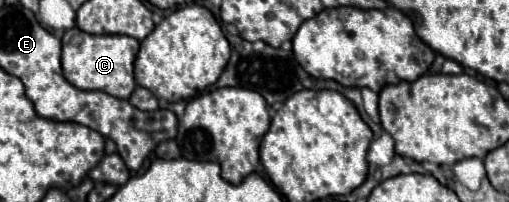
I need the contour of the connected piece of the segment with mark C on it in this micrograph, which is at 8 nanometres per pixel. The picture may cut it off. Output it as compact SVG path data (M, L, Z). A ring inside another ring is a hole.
M71 28L63 34L61 66L63 76L79 90L103 90L115 98L129 98L135 90L133 60L139 50L139 40L119 34L87 34L79 28Z

